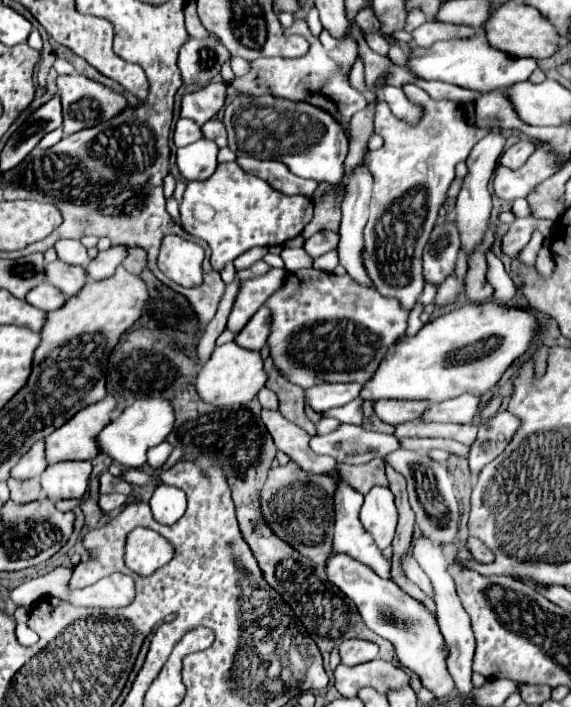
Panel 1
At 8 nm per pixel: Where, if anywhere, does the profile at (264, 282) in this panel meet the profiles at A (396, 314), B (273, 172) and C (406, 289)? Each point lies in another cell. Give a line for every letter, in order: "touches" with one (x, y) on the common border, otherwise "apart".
A: touches (277, 289)
B: apart
C: apart

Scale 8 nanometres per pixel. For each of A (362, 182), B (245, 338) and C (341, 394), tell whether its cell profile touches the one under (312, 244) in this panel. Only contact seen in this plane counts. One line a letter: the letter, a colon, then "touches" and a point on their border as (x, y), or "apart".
A: touches (339, 239)
B: apart
C: apart

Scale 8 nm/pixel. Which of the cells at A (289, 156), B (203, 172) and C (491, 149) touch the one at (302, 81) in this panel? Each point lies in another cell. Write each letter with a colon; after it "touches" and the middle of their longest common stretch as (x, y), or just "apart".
A: touches (295, 101)
B: apart
C: apart

